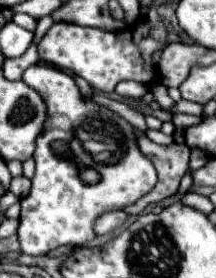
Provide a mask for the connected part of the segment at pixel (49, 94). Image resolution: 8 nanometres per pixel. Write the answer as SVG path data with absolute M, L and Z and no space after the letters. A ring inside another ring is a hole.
M33 64L24 71L22 81L46 101L48 121L36 141L36 175L30 195L22 199L18 239L22 253L46 255L60 245L76 247L92 241L96 237L92 231L94 219L132 205L150 193L156 185L156 169L136 145L136 127L110 109L82 99L72 77Z

